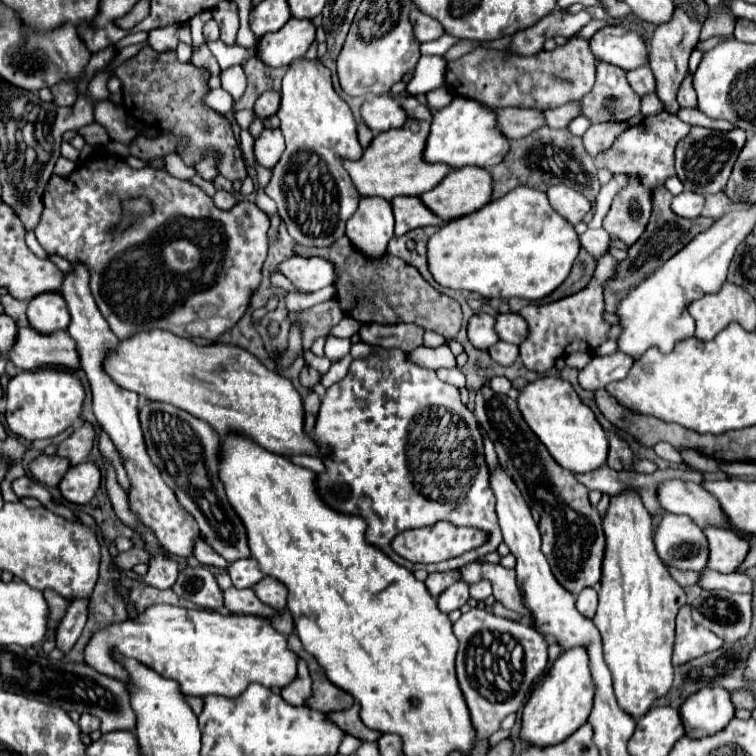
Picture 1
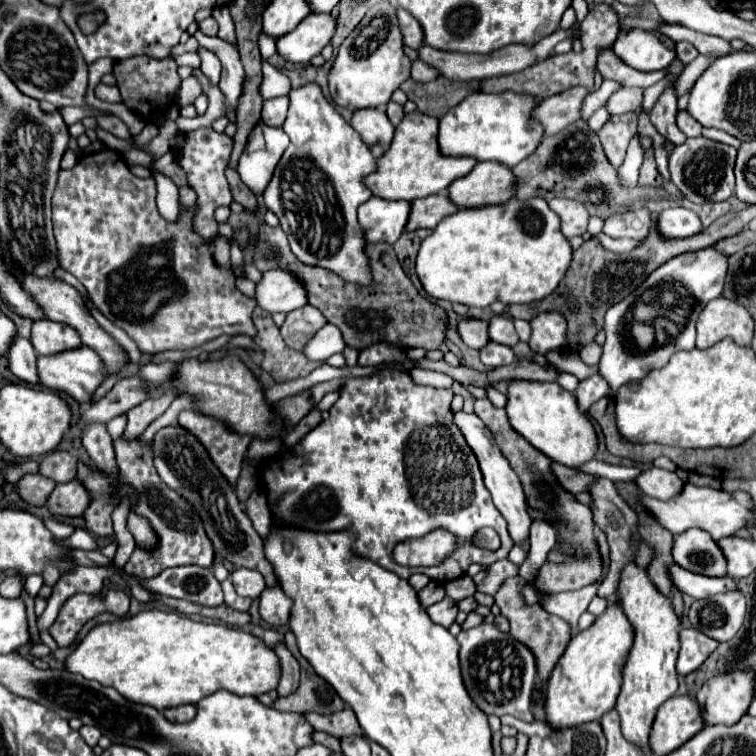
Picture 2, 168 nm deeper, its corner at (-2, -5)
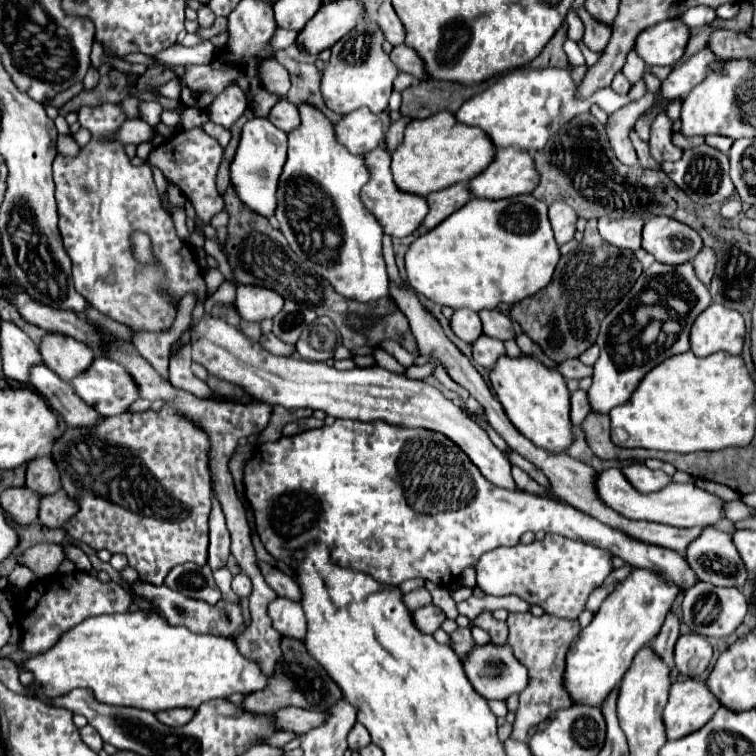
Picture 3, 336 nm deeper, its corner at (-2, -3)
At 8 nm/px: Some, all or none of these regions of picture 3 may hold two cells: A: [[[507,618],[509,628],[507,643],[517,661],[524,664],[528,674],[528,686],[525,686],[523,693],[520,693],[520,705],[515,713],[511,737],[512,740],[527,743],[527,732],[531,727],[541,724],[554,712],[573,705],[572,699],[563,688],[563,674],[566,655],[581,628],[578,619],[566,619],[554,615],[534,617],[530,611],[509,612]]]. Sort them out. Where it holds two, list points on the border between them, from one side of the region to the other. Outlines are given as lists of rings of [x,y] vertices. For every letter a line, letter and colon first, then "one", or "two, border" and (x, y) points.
A: one

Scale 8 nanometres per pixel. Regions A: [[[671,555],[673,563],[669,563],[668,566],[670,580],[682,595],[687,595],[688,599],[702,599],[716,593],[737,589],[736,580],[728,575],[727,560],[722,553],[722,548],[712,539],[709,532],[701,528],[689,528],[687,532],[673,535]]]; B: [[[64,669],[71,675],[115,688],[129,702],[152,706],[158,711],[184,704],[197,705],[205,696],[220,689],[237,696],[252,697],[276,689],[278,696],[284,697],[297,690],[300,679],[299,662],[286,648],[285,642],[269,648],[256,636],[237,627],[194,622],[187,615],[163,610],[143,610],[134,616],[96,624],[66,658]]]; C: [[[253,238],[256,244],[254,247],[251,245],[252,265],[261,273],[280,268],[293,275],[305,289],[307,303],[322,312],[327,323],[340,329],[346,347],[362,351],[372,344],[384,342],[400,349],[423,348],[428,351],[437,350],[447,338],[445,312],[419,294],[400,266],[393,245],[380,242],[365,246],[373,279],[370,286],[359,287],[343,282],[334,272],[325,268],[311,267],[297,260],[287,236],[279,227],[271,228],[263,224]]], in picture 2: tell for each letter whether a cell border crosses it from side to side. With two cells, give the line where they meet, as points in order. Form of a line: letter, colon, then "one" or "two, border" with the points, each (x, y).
A: two, border (673, 563), (677, 563), (689, 571), (707, 576), (728, 576)
B: two, border (273, 648), (272, 651), (279, 663), (279, 679), (276, 688)
C: one

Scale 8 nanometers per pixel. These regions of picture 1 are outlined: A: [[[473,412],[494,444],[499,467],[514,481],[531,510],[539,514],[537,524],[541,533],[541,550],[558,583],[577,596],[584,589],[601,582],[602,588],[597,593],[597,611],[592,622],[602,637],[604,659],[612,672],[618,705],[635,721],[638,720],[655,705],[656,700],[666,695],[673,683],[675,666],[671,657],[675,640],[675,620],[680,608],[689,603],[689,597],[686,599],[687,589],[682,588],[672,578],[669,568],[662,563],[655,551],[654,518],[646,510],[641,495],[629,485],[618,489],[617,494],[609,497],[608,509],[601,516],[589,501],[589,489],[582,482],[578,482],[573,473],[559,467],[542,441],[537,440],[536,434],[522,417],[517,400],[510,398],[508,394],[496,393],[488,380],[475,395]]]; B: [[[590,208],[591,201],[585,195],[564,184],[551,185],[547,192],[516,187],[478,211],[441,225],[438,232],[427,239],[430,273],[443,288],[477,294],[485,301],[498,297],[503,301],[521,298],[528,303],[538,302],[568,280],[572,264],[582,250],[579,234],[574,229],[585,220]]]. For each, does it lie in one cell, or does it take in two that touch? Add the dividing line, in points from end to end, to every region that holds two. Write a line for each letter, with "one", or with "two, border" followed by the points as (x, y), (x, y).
A: two, border (601, 516), (600, 524), (604, 535), (600, 567), (601, 581)
B: two, border (547, 192), (546, 196), (551, 206), (575, 225)

